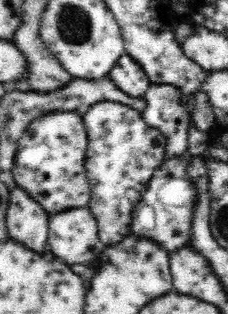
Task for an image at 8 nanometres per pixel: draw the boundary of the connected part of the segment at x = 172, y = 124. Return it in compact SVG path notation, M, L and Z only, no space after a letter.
M149 85L146 107L140 115L148 126L158 130L164 139L164 159L178 159L188 149L189 112L182 104L180 90L172 85Z

